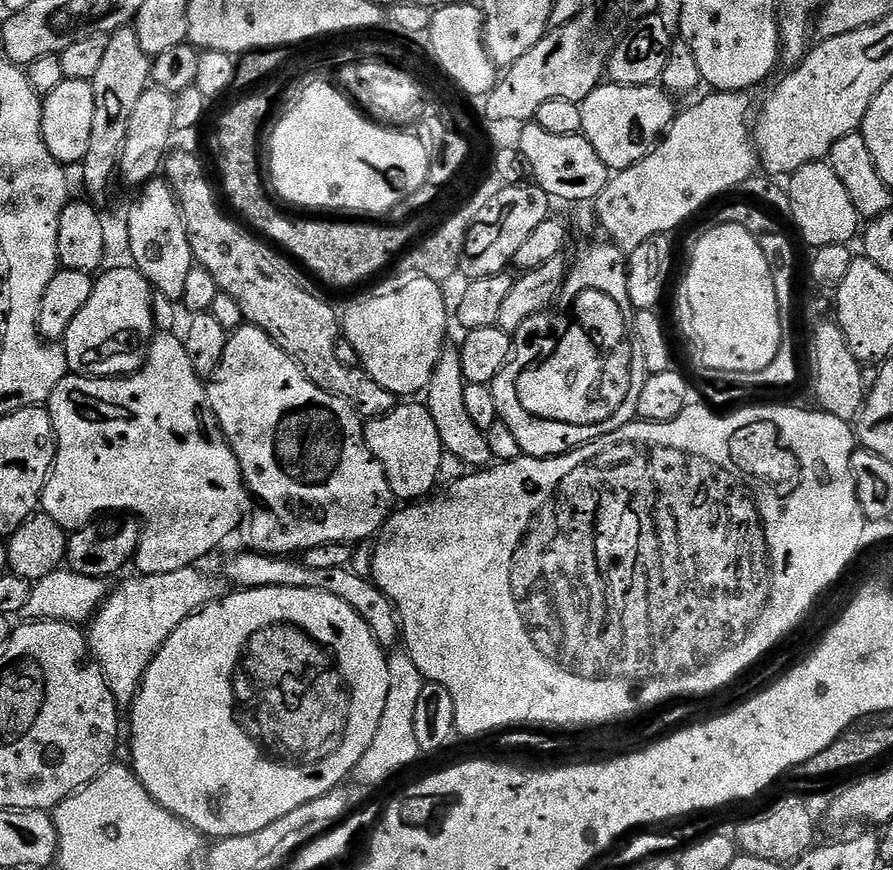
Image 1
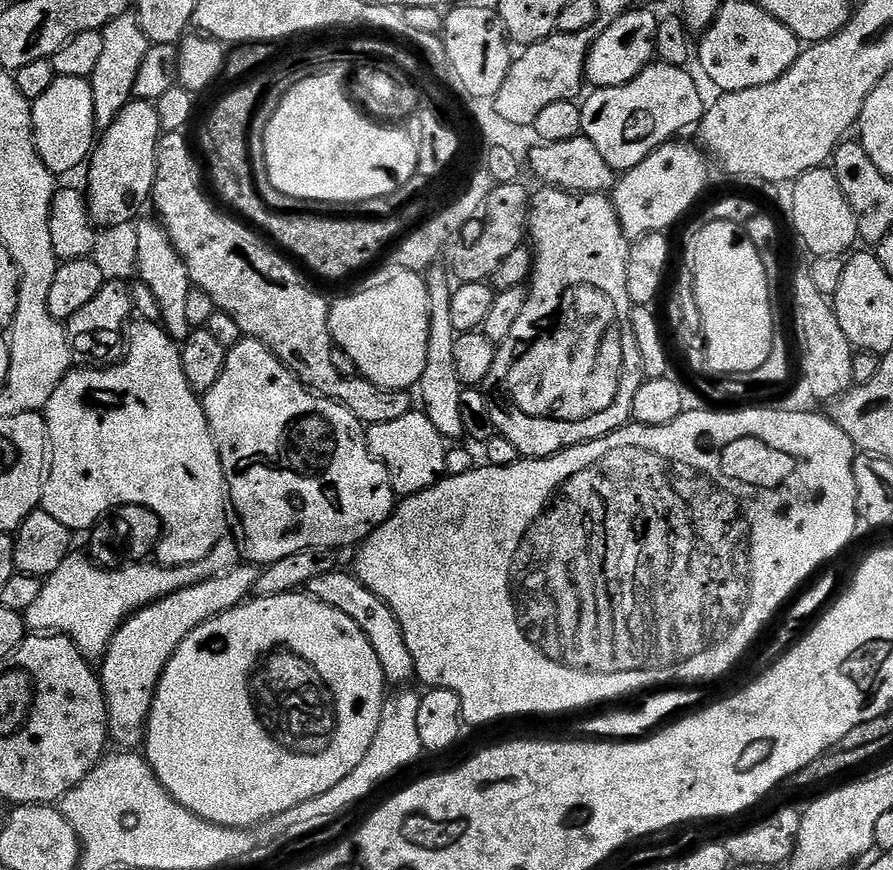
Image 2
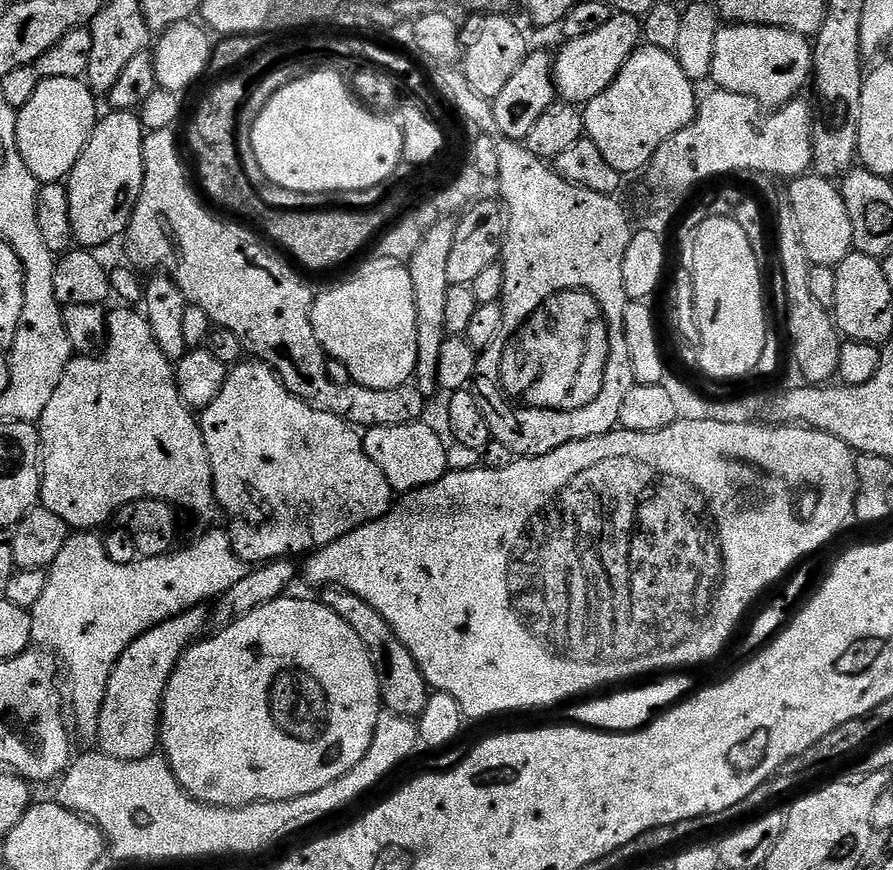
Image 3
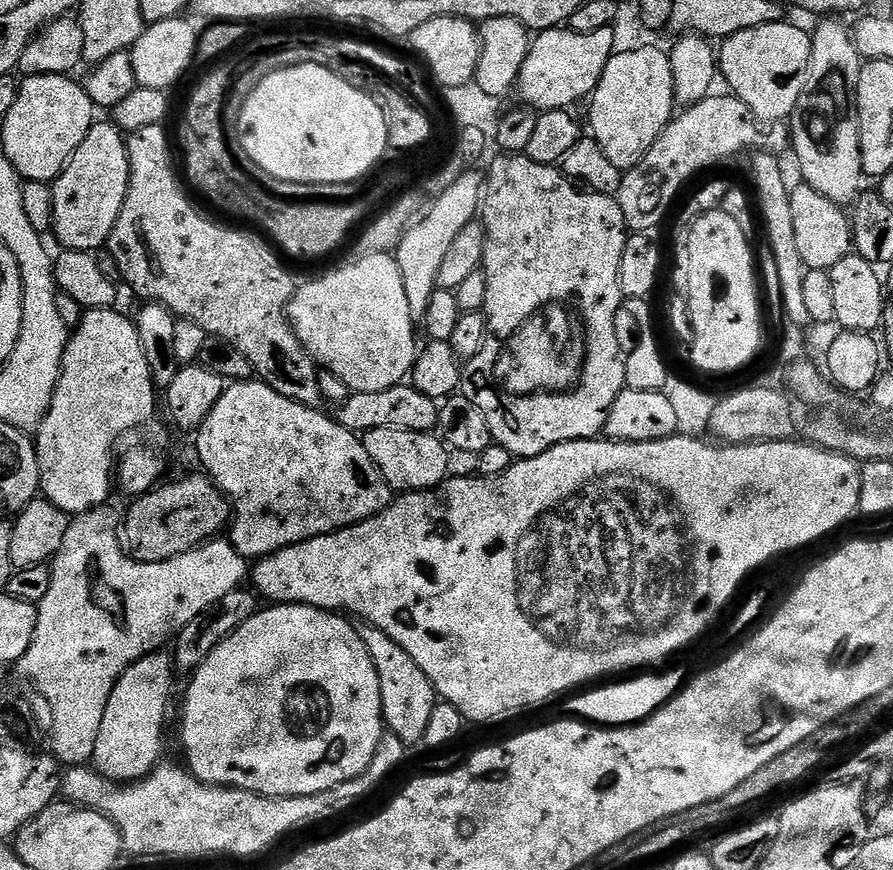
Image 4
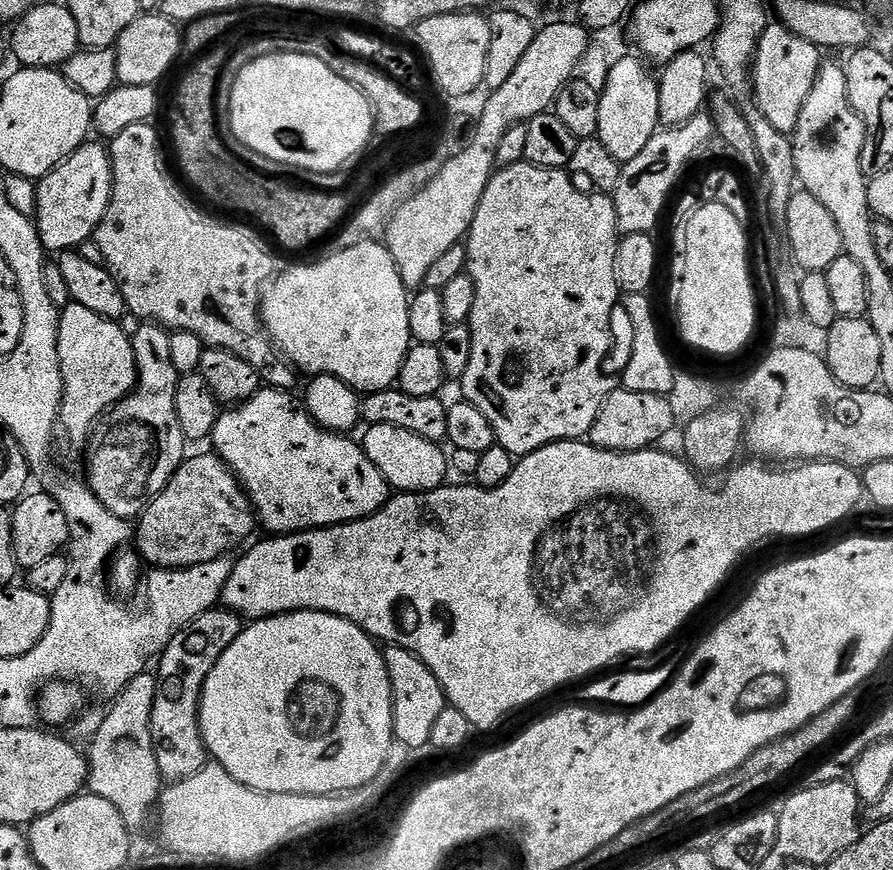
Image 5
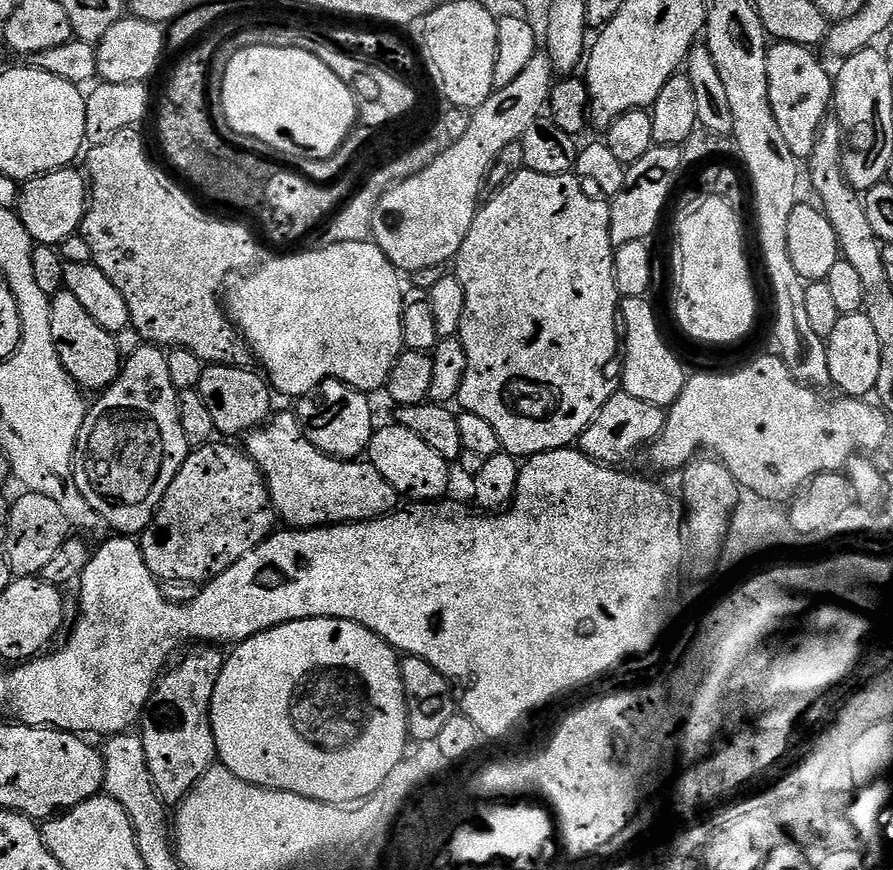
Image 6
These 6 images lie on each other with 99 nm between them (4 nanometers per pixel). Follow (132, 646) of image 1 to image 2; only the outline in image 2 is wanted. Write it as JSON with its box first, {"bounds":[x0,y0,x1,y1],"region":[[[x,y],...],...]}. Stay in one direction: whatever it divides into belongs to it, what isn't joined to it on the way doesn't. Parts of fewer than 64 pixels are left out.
{"bounds":[98,562,261,750],"region":[[[251,562],[237,563],[236,567],[228,569],[227,572],[219,572],[217,576],[212,576],[209,580],[199,580],[196,584],[186,586],[182,590],[166,594],[162,599],[133,612],[124,621],[123,626],[117,630],[114,638],[109,642],[98,668],[100,684],[104,687],[104,697],[108,707],[108,735],[113,745],[120,744],[116,746],[124,750],[136,750],[143,745],[144,733],[148,730],[148,715],[152,699],[156,693],[160,675],[166,670],[174,650],[178,650],[180,643],[199,624],[220,612],[237,608],[239,604],[249,599],[253,595],[260,573],[261,569]]]}

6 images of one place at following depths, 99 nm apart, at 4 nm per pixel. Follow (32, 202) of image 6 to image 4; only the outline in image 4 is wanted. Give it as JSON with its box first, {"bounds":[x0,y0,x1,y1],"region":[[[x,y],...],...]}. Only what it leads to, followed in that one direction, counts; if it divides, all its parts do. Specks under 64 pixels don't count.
{"bounds":[51,122,130,253],"region":[[[111,122],[93,123],[86,134],[82,146],[78,146],[76,153],[60,169],[59,176],[52,184],[54,198],[54,218],[52,219],[51,235],[64,250],[74,252],[95,253],[96,248],[103,249],[108,243],[110,234],[114,230],[114,222],[118,222],[118,214],[122,214],[122,206],[126,202],[128,183],[130,182],[130,162],[128,161],[128,142],[125,133],[121,132]]]}

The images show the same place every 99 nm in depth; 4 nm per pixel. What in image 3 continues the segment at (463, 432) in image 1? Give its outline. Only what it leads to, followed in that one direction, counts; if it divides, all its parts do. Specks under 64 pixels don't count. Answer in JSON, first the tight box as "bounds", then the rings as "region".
{"bounds":[407,219,455,398],"region":[[[455,219],[440,220],[428,231],[407,263],[410,282],[414,282],[414,306],[418,310],[418,362],[414,383],[426,398],[432,398],[438,392],[440,355],[446,339],[446,290],[450,287],[446,270],[450,267],[450,249],[454,246],[455,233]]]}

